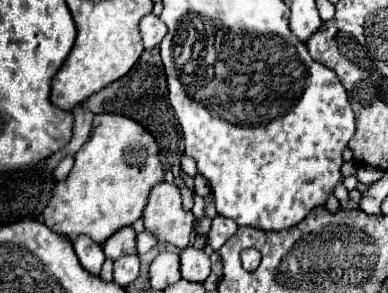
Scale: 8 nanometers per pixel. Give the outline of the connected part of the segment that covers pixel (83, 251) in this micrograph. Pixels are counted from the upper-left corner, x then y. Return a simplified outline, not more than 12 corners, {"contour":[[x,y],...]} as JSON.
{"contour":[[90,237],[72,241],[80,265],[98,275],[104,263],[102,247]]}

